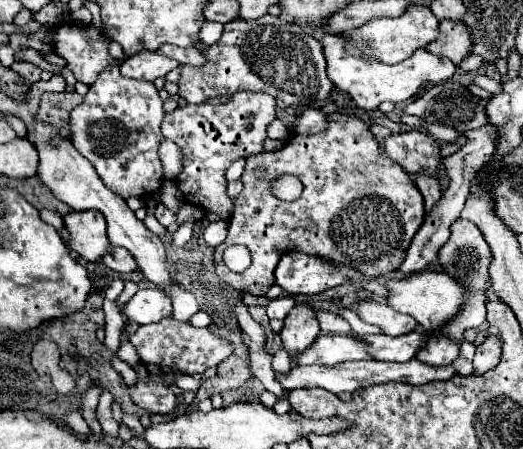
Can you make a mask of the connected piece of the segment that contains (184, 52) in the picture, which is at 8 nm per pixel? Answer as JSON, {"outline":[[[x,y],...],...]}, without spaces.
{"outline":[[[170,44],[160,46],[158,54],[172,58],[178,64],[190,64],[190,66],[202,66],[206,60],[206,58],[202,58],[202,52],[196,48],[180,48],[180,46],[170,46]]]}

